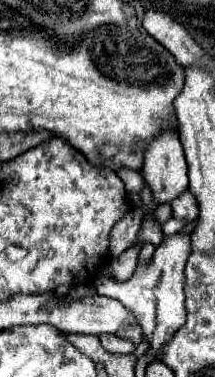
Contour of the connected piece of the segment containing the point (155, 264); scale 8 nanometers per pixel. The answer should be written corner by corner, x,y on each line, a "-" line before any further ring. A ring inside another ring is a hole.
172,234
166,236
164,242
156,248
154,256
144,264
138,264
136,272
126,282
116,282
112,278
100,276
96,280
96,290
100,296
110,296
120,300
126,308
130,308
142,326
142,336
150,344
148,352
154,360
160,360
164,348
172,334
182,328
186,322
186,308
184,308
184,266
190,256
190,236
186,234

